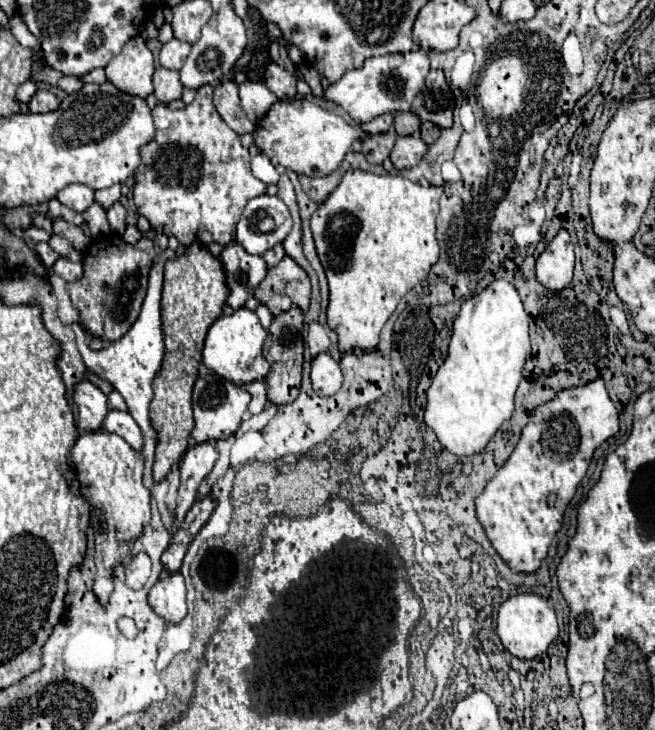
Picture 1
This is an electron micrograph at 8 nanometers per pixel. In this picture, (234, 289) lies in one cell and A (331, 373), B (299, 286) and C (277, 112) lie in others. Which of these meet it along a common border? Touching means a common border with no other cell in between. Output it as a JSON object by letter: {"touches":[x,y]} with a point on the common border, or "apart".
{"A":"apart","B":{"touches":[261,281]},"C":"apart"}

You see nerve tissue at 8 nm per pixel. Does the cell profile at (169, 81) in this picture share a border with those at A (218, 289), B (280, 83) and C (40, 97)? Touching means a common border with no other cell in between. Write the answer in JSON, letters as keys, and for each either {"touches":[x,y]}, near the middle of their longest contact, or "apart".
{"A":"apart","B":"apart","C":"apart"}

